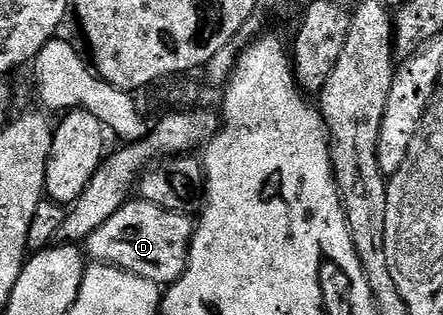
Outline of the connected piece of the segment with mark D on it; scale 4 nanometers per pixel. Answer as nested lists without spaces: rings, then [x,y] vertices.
[[[138,198],[123,204],[111,218],[109,218],[85,241],[85,252],[88,257],[100,260],[100,265],[120,273],[132,272],[135,276],[140,276],[140,281],[150,282],[152,285],[163,284],[170,286],[179,279],[183,273],[183,267],[187,264],[187,249],[189,247],[189,228],[183,225],[183,220],[178,216],[178,211],[158,208],[156,204],[151,204],[148,200]]]

